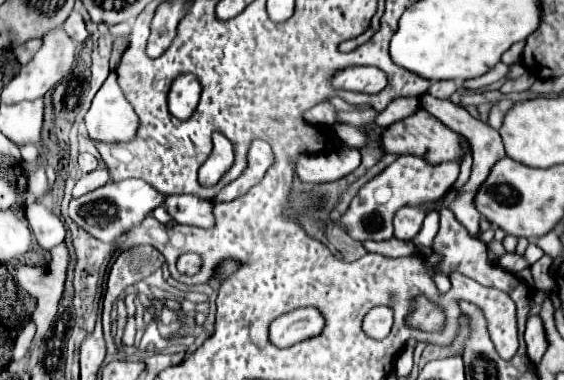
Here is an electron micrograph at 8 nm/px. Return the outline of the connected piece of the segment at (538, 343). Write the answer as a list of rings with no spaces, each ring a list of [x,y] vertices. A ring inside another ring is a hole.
[[[529,316],[527,318],[525,342],[527,342],[527,356],[531,356],[531,362],[539,364],[543,354],[545,354],[545,348],[547,348],[545,330],[543,330],[543,322],[539,320],[539,316]]]

